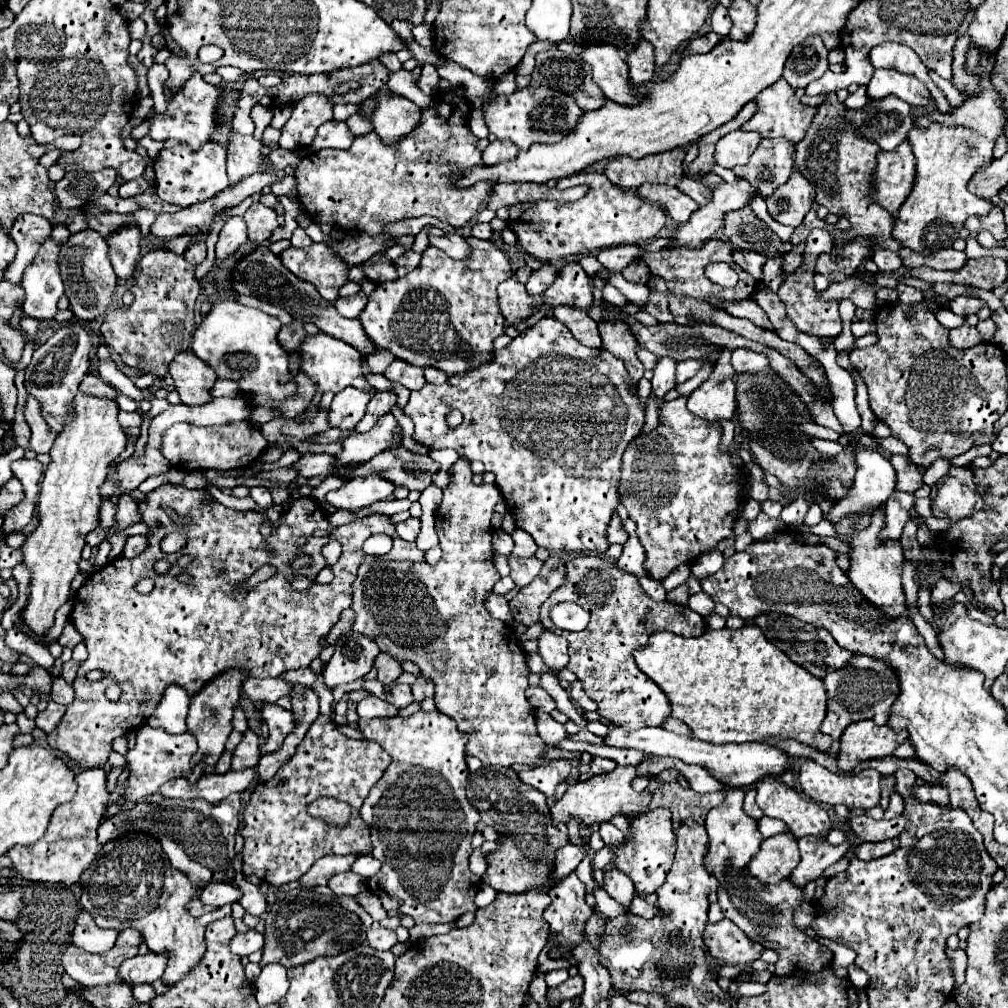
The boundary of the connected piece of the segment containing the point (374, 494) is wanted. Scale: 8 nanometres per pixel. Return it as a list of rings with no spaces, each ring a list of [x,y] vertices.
[[[370,474],[362,478],[348,480],[340,490],[328,492],[326,502],[334,508],[360,510],[378,500],[386,500],[394,492],[394,484],[380,474]]]

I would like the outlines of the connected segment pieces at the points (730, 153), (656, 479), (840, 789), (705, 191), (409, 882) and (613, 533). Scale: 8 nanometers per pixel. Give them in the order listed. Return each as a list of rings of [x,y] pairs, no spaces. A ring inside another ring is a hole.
[[[744,130],[730,132],[716,142],[716,162],[724,168],[746,164],[760,140],[762,138],[756,132],[744,132]]]
[[[680,396],[672,402],[664,402],[660,406],[658,426],[652,432],[638,434],[628,444],[628,450],[622,454],[622,476],[618,490],[620,504],[638,524],[636,534],[646,550],[644,568],[656,580],[664,580],[680,564],[698,560],[702,552],[708,552],[720,540],[734,536],[734,516],[742,506],[748,476],[744,474],[742,466],[738,468],[734,464],[734,458],[728,452],[722,452],[718,448],[720,442],[722,428],[718,428],[716,424],[708,424],[700,418],[694,418],[686,410],[686,396]]]
[[[806,760],[800,768],[800,786],[802,790],[816,802],[824,802],[824,804],[844,804],[848,808],[872,808],[880,802],[880,780],[882,780],[882,774],[868,768],[868,770],[862,770],[858,774],[852,774],[852,776],[840,776],[840,774],[834,774],[830,770],[826,770],[824,766],[812,762],[812,760]]]
[[[682,178],[680,180],[680,186],[678,186],[684,194],[688,194],[694,202],[698,202],[698,204],[706,204],[708,202],[708,198],[712,196],[712,190],[708,188],[708,186],[704,186],[702,182],[698,182],[698,180],[692,180],[692,178]]]
[[[420,710],[408,718],[360,718],[358,728],[366,740],[378,742],[392,756],[390,766],[372,788],[360,810],[362,820],[370,826],[374,846],[372,856],[382,862],[382,868],[376,876],[378,890],[374,892],[380,896],[384,908],[400,910],[402,914],[412,916],[416,924],[452,922],[466,912],[476,912],[478,908],[474,904],[474,896],[480,890],[482,880],[470,872],[468,856],[472,854],[470,840],[476,832],[480,816],[470,806],[464,792],[468,780],[468,768],[464,762],[464,746],[468,742],[468,734],[460,734],[456,720],[448,718],[440,710]]]
[[[618,512],[612,514],[612,522],[608,526],[608,542],[610,544],[624,544],[628,540],[628,532],[622,526],[622,518],[618,516]]]

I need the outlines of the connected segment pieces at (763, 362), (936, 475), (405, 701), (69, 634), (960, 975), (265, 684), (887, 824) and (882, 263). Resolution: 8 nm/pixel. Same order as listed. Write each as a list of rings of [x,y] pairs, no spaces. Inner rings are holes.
[[[738,348],[732,352],[730,364],[738,374],[756,374],[756,372],[768,368],[768,358],[762,354],[756,354],[752,350]]]
[[[936,460],[926,472],[924,472],[924,482],[926,484],[936,484],[942,476],[948,474],[948,468],[950,468],[950,462],[948,460]]]
[[[394,682],[392,688],[390,688],[388,692],[384,692],[384,694],[386,694],[386,700],[388,700],[390,704],[398,706],[398,708],[404,708],[404,706],[408,706],[408,704],[414,702],[408,684],[396,684],[396,682]]]
[[[68,618],[68,620],[66,620],[66,624],[64,624],[64,632],[60,634],[58,642],[60,642],[62,646],[74,648],[80,640],[82,640],[82,638],[80,638],[80,632],[76,632],[76,630],[74,630],[74,626],[72,626],[72,622],[70,622],[70,618]]]
[[[946,950],[947,957],[952,962],[952,974],[955,979],[954,988],[958,988],[965,982],[965,971],[967,967],[967,955],[964,950]]]
[[[248,678],[242,682],[242,694],[254,704],[276,702],[280,696],[290,694],[292,684],[282,678]]]
[[[900,814],[892,820],[874,820],[870,816],[856,816],[848,820],[848,828],[866,842],[880,842],[898,838],[898,834],[908,826],[908,816]]]
[[[876,250],[872,254],[872,260],[880,270],[898,270],[902,266],[900,256],[892,250]]]

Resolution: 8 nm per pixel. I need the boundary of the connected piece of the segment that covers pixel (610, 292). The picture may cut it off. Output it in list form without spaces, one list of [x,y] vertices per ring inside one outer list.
[[[606,284],[606,286],[604,286],[604,298],[606,298],[608,302],[612,302],[614,306],[618,306],[618,308],[628,306],[626,296],[624,296],[618,288],[614,288],[614,286],[610,286],[610,284]]]

